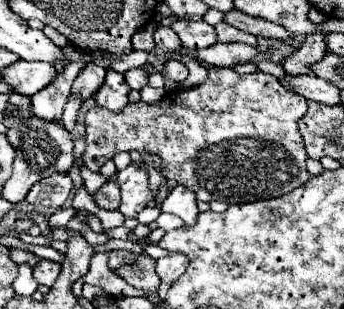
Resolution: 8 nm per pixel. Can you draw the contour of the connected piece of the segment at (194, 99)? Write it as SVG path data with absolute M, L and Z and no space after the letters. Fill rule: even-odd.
M210 67L208 79L202 85L166 91L166 95L154 105L146 105L144 101L128 103L120 113L110 113L98 105L92 107L86 113L84 165L90 171L100 171L100 167L112 159L116 151L146 149L148 153L160 155L164 175L194 191L198 201L218 199L234 205L280 197L296 187L302 187L310 179L306 169L304 139L298 131L298 121L304 117L306 109L306 99L298 93L286 91L272 75L240 75L234 69Z

